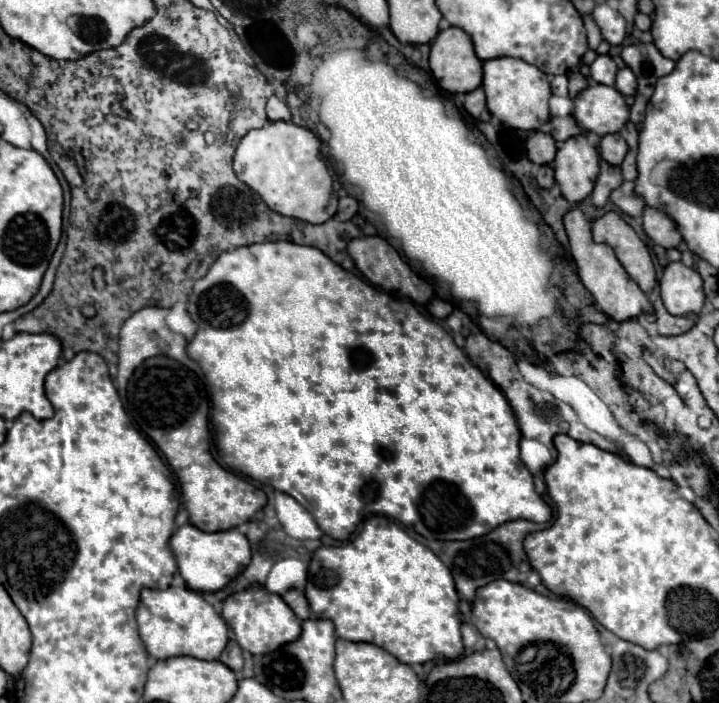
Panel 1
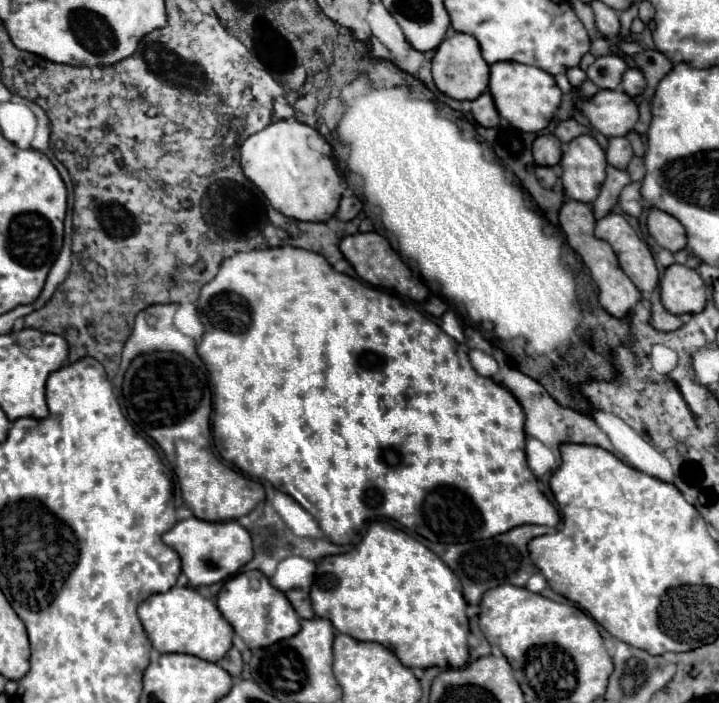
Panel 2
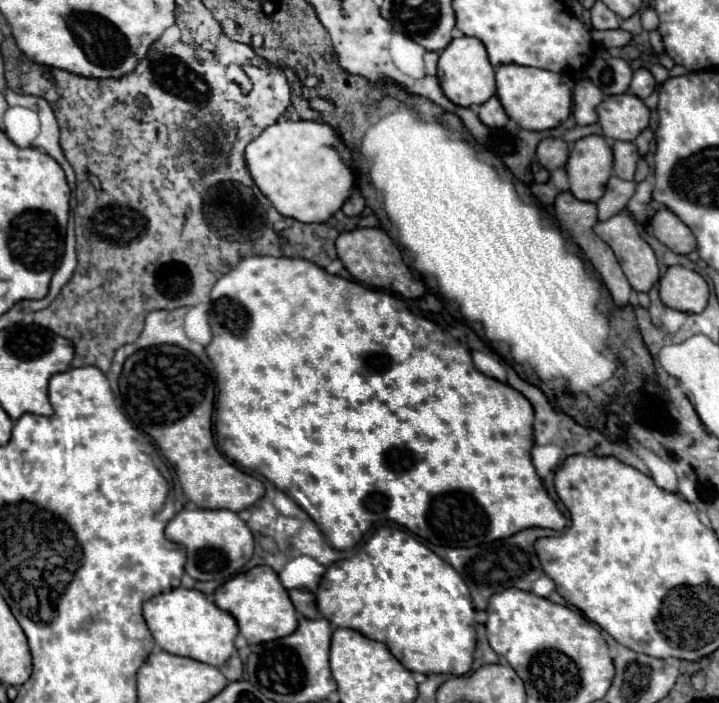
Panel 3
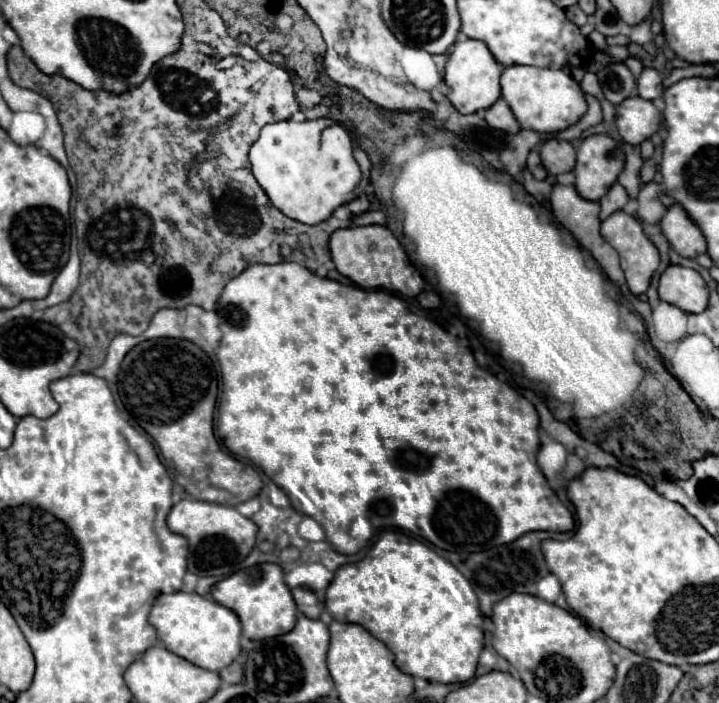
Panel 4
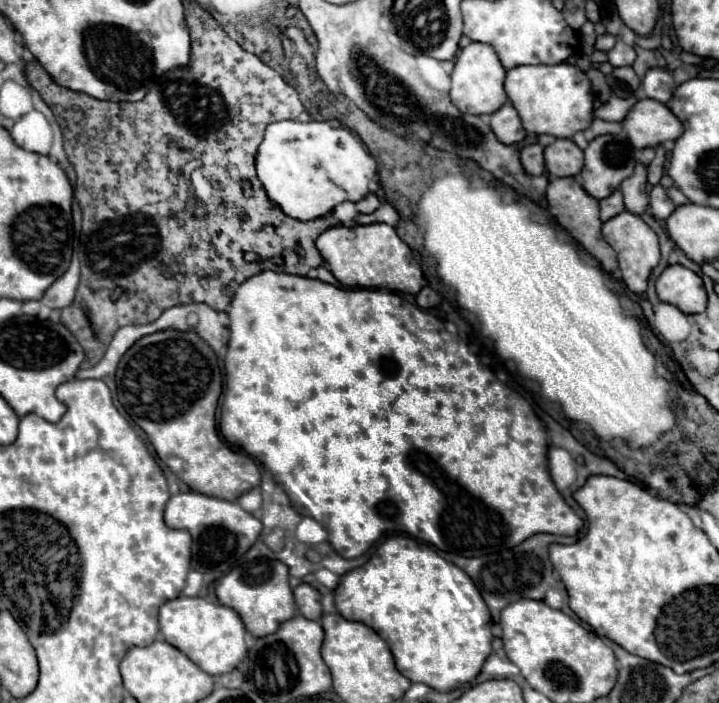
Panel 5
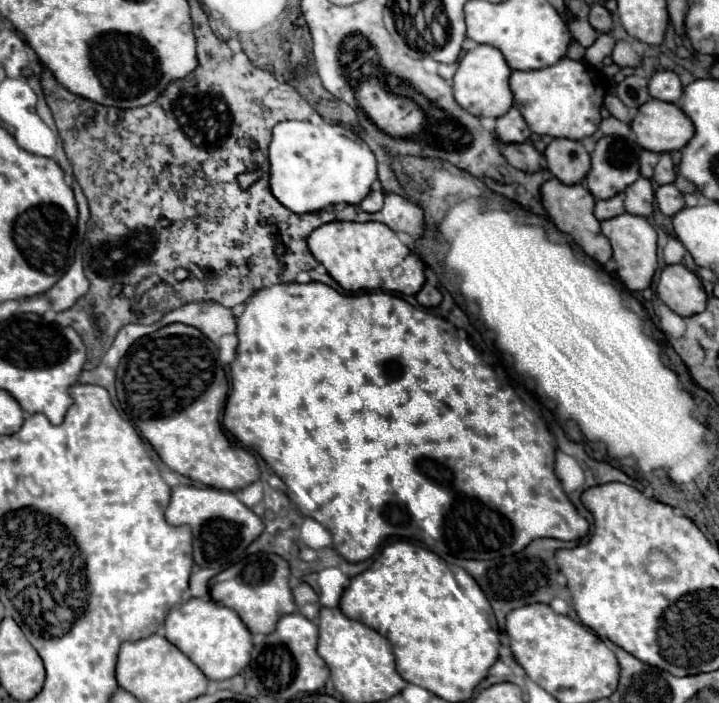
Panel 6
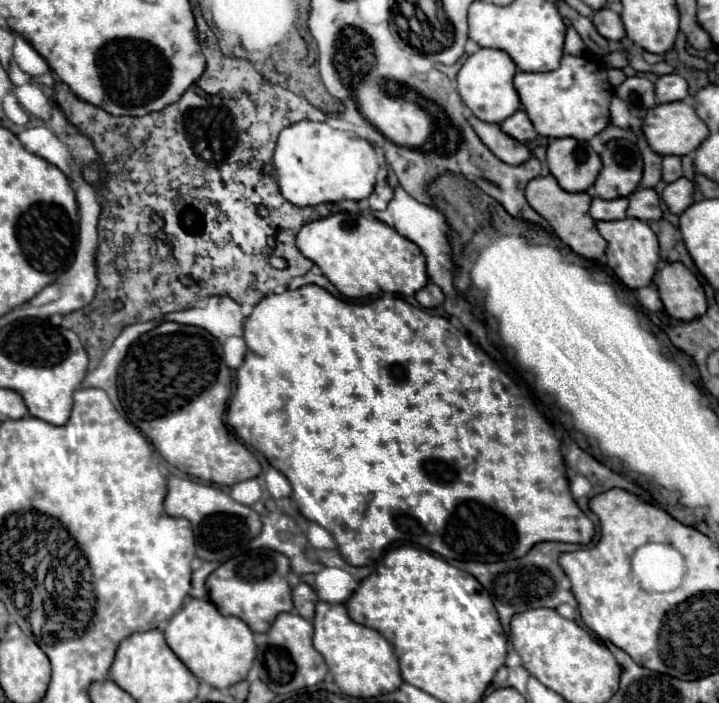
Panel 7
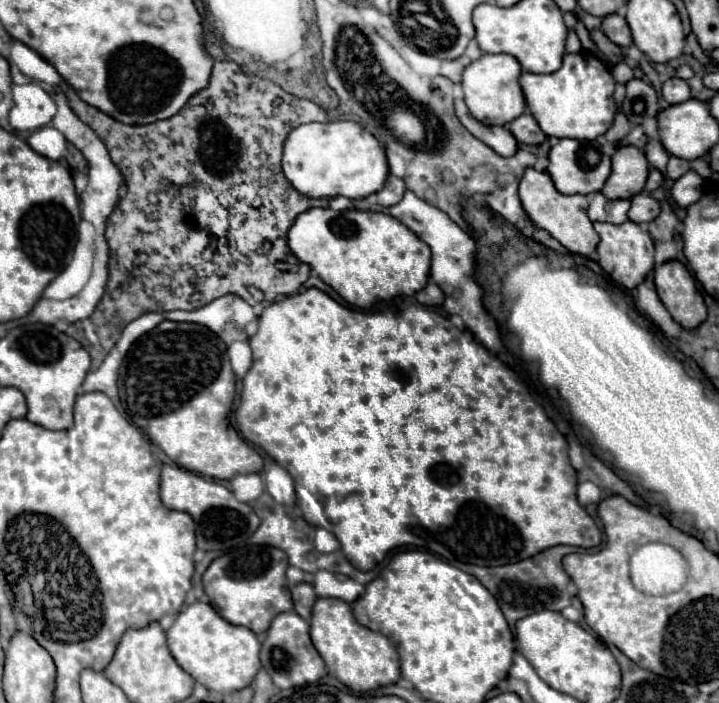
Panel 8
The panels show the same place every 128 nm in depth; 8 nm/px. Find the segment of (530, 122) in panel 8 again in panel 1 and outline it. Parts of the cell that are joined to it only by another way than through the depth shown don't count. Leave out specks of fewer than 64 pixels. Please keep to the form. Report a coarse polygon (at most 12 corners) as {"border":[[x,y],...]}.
{"border":[[482,88],[466,94],[464,108],[482,122],[490,120]]}

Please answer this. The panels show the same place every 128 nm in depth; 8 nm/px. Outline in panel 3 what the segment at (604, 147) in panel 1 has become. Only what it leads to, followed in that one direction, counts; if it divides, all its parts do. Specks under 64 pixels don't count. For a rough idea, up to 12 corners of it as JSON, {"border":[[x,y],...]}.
{"border":[[634,142],[614,144],[614,176],[632,180],[640,154]]}

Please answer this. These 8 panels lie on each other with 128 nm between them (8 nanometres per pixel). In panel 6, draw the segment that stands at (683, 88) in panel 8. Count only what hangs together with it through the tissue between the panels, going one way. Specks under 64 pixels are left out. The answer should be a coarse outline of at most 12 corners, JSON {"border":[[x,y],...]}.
{"border":[[658,70],[648,82],[656,100],[678,102],[682,84],[676,72]]}

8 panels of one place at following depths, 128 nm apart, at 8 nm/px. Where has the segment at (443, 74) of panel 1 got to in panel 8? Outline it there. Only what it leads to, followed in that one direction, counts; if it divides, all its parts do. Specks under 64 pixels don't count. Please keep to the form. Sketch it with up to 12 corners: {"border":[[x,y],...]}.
{"border":[[482,54],[462,72],[470,114],[504,126],[526,110],[510,54]]}

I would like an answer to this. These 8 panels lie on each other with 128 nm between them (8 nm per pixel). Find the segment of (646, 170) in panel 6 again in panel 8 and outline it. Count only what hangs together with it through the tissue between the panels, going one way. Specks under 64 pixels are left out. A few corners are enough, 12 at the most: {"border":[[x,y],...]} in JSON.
{"border":[[650,168],[646,188],[650,194],[662,184],[662,172],[658,168]]}

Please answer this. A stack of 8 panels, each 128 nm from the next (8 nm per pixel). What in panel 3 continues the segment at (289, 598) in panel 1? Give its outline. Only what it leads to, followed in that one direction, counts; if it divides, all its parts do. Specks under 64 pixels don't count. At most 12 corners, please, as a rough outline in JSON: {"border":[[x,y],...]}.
{"border":[[290,590],[294,608],[306,618],[318,618],[316,600],[308,590]]}

